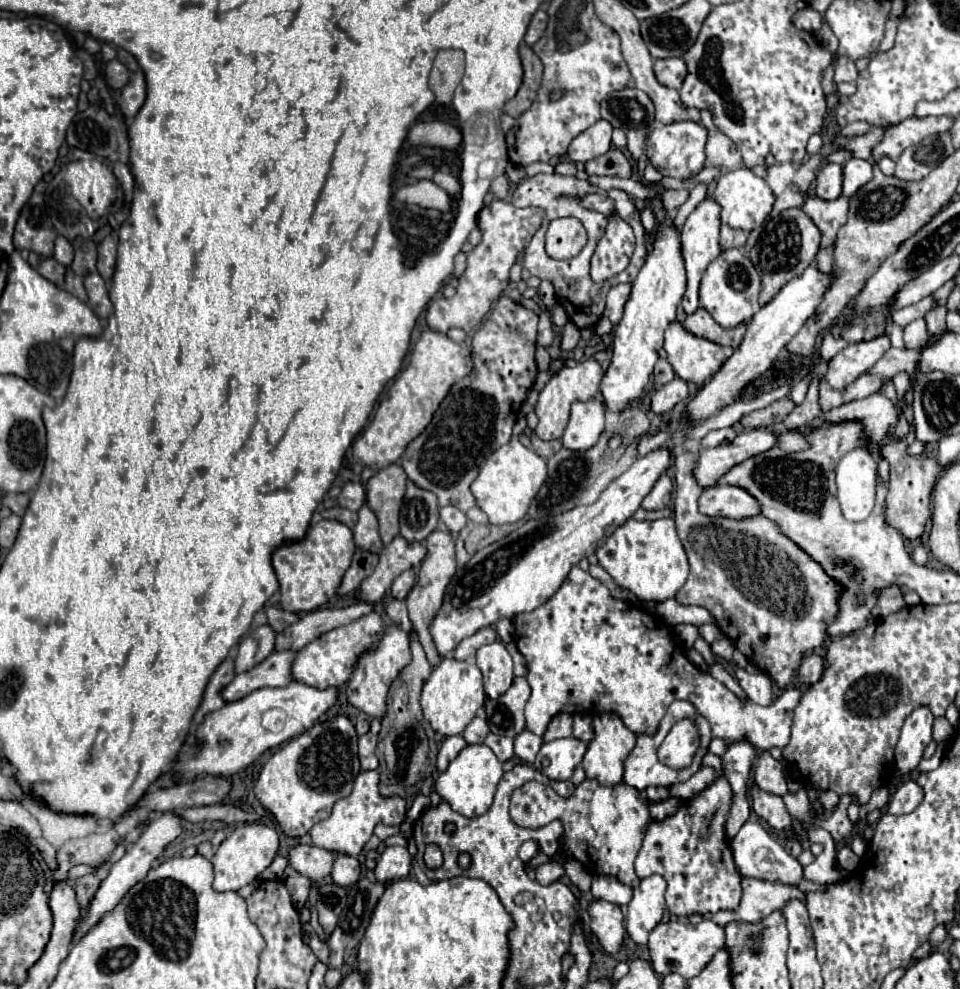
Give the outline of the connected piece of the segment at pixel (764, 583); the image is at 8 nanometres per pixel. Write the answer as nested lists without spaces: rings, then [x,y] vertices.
[[[690,382],[688,386],[698,386],[698,389],[669,413],[669,431],[660,429],[653,435],[644,435],[637,444],[640,455],[661,446],[673,447],[675,455],[675,524],[691,566],[689,578],[675,600],[685,606],[707,608],[735,648],[785,688],[793,680],[803,654],[821,648],[827,640],[827,626],[831,626],[835,614],[839,614],[843,586],[839,586],[839,582],[835,582],[835,578],[831,578],[805,550],[799,550],[799,546],[795,546],[795,542],[791,542],[791,538],[787,538],[769,518],[753,516],[729,520],[703,516],[697,510],[697,500],[701,496],[701,486],[693,478],[697,454],[682,448],[685,441],[682,435],[689,429],[683,414],[685,406],[704,385]]]

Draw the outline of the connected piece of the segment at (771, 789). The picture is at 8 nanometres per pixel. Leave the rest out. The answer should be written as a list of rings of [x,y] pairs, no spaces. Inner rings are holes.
[[[766,751],[760,754],[755,764],[755,784],[769,794],[787,794],[787,784],[783,778],[783,765]]]

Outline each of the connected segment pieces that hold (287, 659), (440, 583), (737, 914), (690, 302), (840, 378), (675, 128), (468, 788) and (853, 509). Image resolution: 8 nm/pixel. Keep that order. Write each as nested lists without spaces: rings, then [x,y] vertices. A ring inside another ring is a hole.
[[[283,650],[283,654],[273,652],[271,656],[267,656],[261,664],[257,664],[249,672],[237,674],[235,680],[223,690],[223,698],[227,702],[233,702],[259,688],[289,686],[293,682],[291,662],[295,662],[295,654],[287,654],[287,650]]]
[[[435,530],[435,532],[431,532],[427,536],[425,544],[427,544],[427,556],[425,556],[421,568],[419,568],[417,584],[413,586],[413,590],[407,596],[407,608],[409,608],[409,618],[411,618],[411,624],[413,624],[413,630],[419,636],[419,642],[421,642],[425,654],[427,654],[429,664],[437,666],[443,660],[443,656],[437,652],[437,646],[435,646],[435,642],[431,638],[431,628],[429,626],[431,626],[435,614],[441,608],[445,588],[447,588],[447,584],[451,582],[451,578],[455,574],[455,542],[453,542],[453,538],[451,538],[449,532]]]
[[[743,878],[741,886],[743,886],[743,898],[739,908],[735,912],[717,912],[711,918],[715,924],[725,927],[731,920],[759,922],[763,916],[781,908],[791,898],[799,898],[803,904],[807,904],[805,892],[801,892],[797,886],[773,884],[755,878]]]
[[[705,198],[701,204],[697,204],[697,208],[689,214],[689,218],[681,228],[681,250],[685,256],[685,268],[687,268],[687,292],[683,296],[683,308],[687,314],[693,314],[699,306],[699,286],[701,286],[703,272],[721,254],[719,230],[721,230],[719,204],[713,198]]]
[[[887,334],[873,338],[873,340],[863,340],[849,344],[843,352],[839,352],[835,358],[829,360],[829,368],[825,372],[825,380],[831,384],[835,390],[845,390],[851,382],[859,378],[859,374],[865,374],[875,362],[891,348],[891,342]]]
[[[675,122],[675,124],[657,124],[647,138],[647,158],[649,162],[663,174],[673,176],[679,180],[693,178],[705,166],[705,142],[707,142],[707,128],[699,122]]]
[[[473,744],[473,746],[463,748],[459,752],[459,756],[449,762],[447,770],[443,774],[439,774],[439,778],[435,780],[435,792],[455,812],[459,812],[467,818],[477,818],[489,810],[501,776],[503,776],[503,768],[501,768],[501,762],[497,760],[497,756],[493,754],[493,750],[487,748],[485,744]]]
[[[863,448],[847,452],[837,464],[837,498],[847,520],[865,520],[875,504],[877,462]]]

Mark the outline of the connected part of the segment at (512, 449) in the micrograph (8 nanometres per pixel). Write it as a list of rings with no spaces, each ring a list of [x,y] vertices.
[[[513,436],[509,444],[501,446],[487,458],[479,476],[471,484],[471,492],[479,508],[489,516],[491,524],[513,524],[527,514],[531,500],[535,498],[545,480],[547,480],[545,460],[533,450],[525,448],[517,440],[517,436]]]

